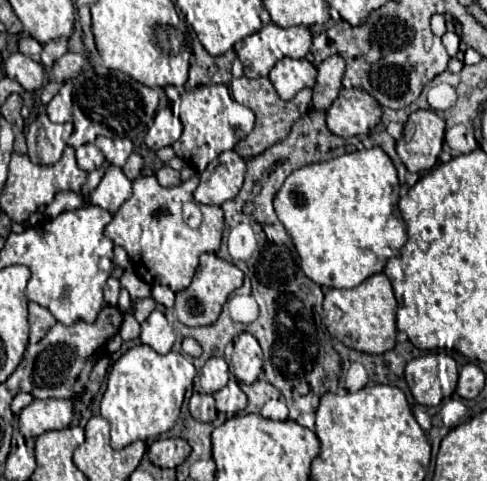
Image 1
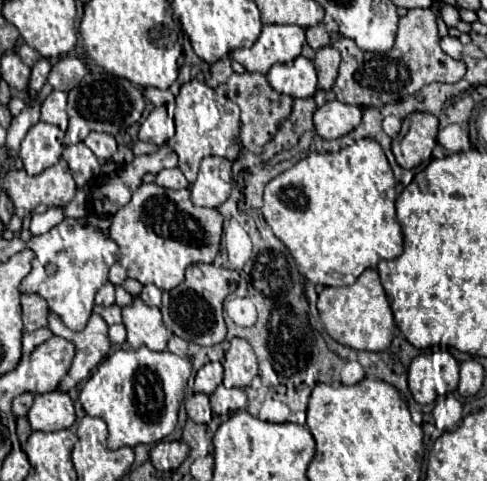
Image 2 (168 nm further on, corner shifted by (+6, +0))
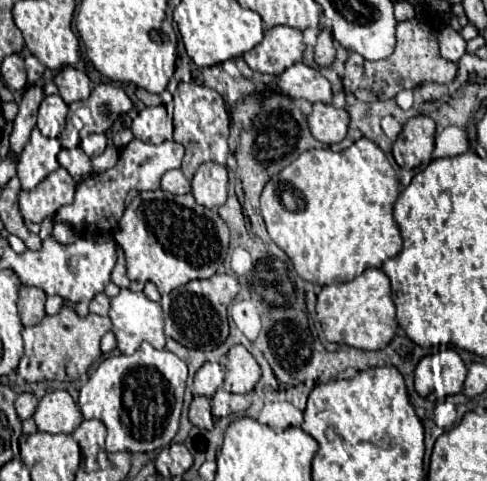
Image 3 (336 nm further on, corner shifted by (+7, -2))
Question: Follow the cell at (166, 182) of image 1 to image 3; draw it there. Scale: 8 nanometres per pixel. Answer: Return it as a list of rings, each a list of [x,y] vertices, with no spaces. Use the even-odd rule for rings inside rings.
[[[181,169],[167,171],[161,179],[161,187],[163,187],[163,191],[169,191],[173,195],[185,195],[191,191],[191,183],[189,183],[189,179],[185,179]]]

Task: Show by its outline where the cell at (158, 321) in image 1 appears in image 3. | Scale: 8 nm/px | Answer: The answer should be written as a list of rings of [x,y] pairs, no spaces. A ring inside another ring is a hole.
[[[121,289],[117,297],[111,299],[109,319],[113,323],[111,333],[117,339],[117,349],[125,355],[137,351],[143,341],[149,341],[155,349],[165,349],[165,335],[163,335],[163,311],[157,301],[151,301],[145,293],[133,293],[129,289]]]

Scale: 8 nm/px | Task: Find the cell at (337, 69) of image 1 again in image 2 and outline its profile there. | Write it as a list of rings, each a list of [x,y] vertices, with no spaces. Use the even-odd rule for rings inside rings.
[[[322,47],[318,49],[314,57],[314,67],[318,71],[318,89],[330,91],[332,85],[336,83],[338,77],[338,67],[340,67],[340,53],[334,47]]]

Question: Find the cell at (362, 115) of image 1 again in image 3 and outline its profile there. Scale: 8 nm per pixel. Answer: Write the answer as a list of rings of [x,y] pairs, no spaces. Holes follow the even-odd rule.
[[[315,103],[307,121],[309,121],[311,135],[321,143],[331,145],[345,139],[349,115],[345,109],[335,109],[333,105]]]

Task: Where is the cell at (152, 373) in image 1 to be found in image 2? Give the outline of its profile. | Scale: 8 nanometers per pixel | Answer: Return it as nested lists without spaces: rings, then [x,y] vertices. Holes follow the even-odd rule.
[[[118,349],[108,355],[82,387],[80,401],[88,415],[100,417],[108,425],[108,447],[134,447],[138,443],[158,443],[170,435],[178,423],[178,409],[192,365],[170,351]]]

